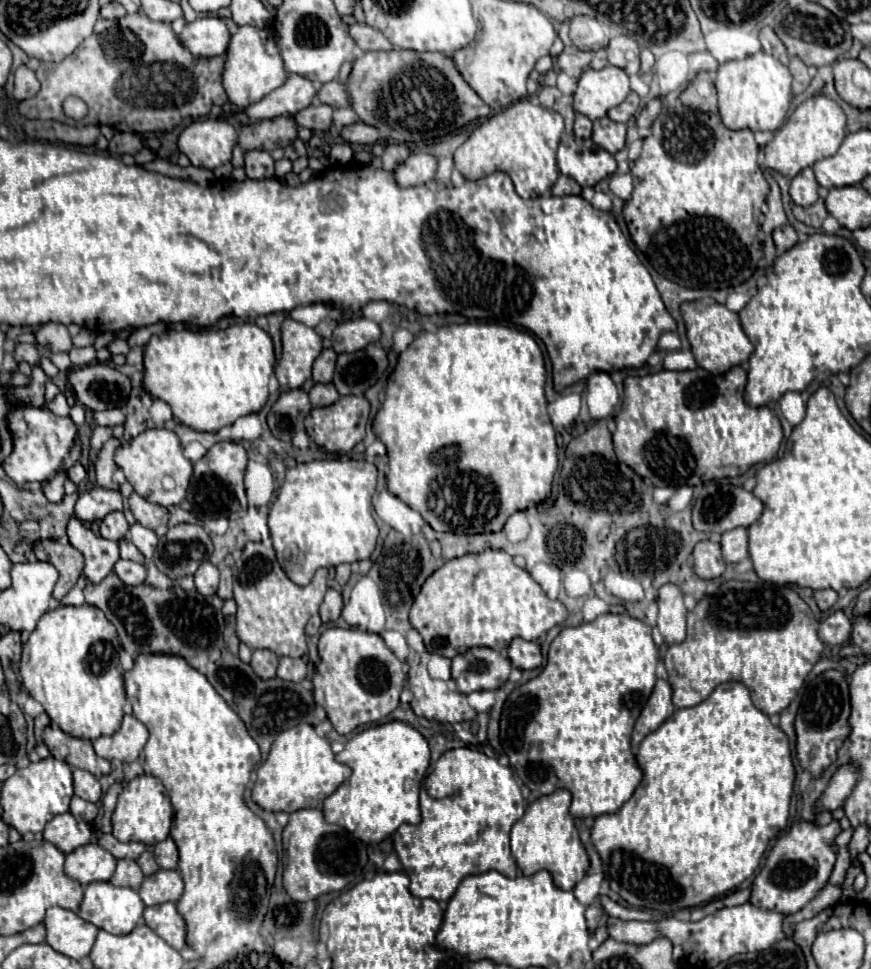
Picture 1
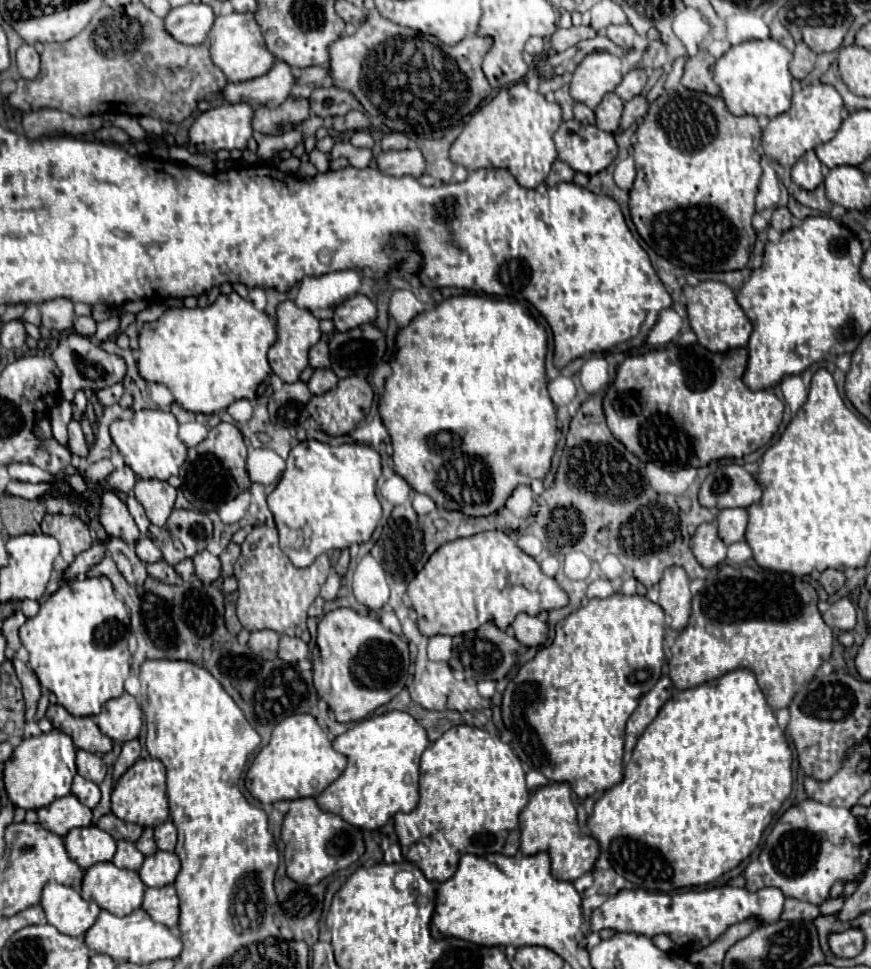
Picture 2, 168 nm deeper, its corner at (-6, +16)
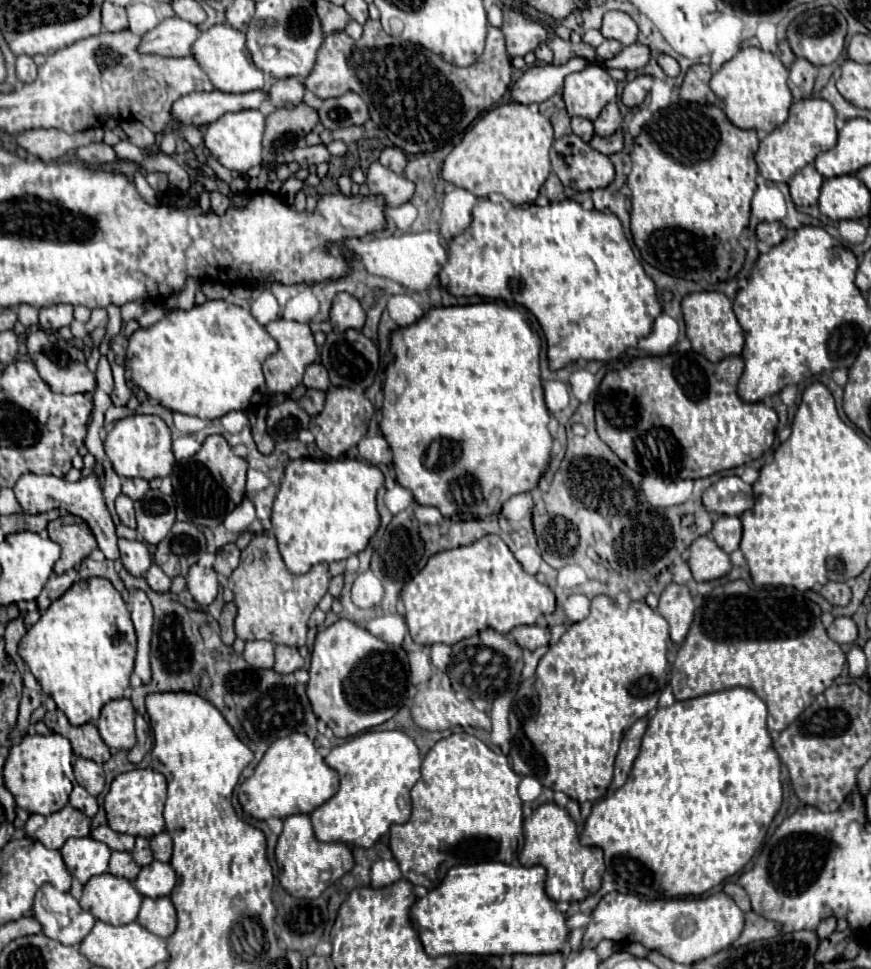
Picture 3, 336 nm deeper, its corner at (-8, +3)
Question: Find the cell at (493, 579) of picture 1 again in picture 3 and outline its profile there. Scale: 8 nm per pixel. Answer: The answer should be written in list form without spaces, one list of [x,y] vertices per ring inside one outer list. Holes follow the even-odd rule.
[[[486,535],[472,545],[432,555],[426,567],[404,585],[402,601],[406,607],[404,619],[410,627],[414,643],[418,645],[454,645],[456,641],[472,637],[486,627],[492,627],[498,633],[506,635],[516,625],[534,625],[540,615],[550,615],[556,611],[556,595],[546,585],[538,583],[534,575],[528,575],[522,569],[508,545],[498,535]]]

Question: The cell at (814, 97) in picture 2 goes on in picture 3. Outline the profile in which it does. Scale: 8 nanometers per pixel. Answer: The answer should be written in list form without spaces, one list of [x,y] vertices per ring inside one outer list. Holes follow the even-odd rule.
[[[804,99],[790,107],[790,117],[784,125],[776,127],[766,139],[760,141],[760,149],[756,153],[756,165],[762,173],[762,177],[770,181],[790,181],[792,175],[796,175],[800,169],[804,169],[808,163],[814,163],[816,155],[830,151],[836,147],[838,129],[836,129],[836,111],[834,107],[824,99]]]

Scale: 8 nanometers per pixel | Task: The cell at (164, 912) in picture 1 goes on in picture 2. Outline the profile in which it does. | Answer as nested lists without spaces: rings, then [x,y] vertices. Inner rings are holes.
[[[162,886],[162,888],[146,888],[142,908],[150,914],[154,922],[160,922],[168,928],[174,928],[178,924],[178,898],[174,886]]]

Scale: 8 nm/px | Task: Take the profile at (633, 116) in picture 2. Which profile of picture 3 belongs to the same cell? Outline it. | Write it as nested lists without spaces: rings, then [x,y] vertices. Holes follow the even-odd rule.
[[[616,131],[616,133],[610,135],[610,137],[598,137],[598,135],[596,135],[596,137],[590,141],[590,145],[592,145],[596,151],[604,153],[604,155],[618,153],[618,151],[624,149],[624,133],[622,133],[622,131]]]

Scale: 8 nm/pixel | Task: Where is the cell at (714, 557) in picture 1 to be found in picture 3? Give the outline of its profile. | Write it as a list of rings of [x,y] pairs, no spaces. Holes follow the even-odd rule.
[[[708,535],[698,537],[692,545],[690,545],[690,561],[688,561],[692,575],[696,581],[712,581],[712,579],[720,579],[724,577],[730,569],[730,557],[728,553],[724,553],[716,541]]]

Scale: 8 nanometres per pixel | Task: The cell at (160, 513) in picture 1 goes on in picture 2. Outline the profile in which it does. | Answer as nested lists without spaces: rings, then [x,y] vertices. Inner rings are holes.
[[[138,478],[136,486],[134,486],[134,496],[144,506],[148,520],[154,526],[162,526],[162,524],[166,524],[166,520],[174,508],[176,488],[172,488],[164,480]]]

